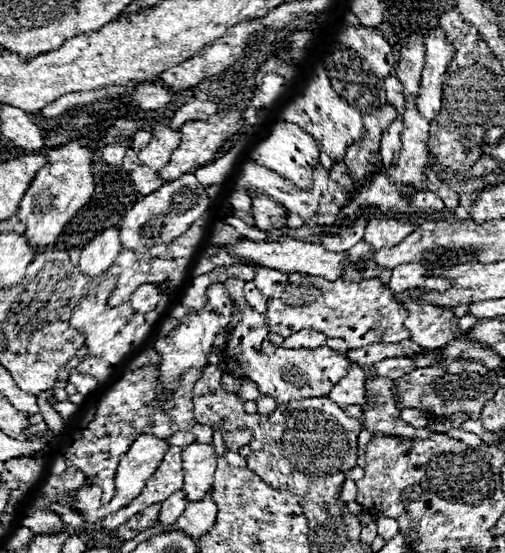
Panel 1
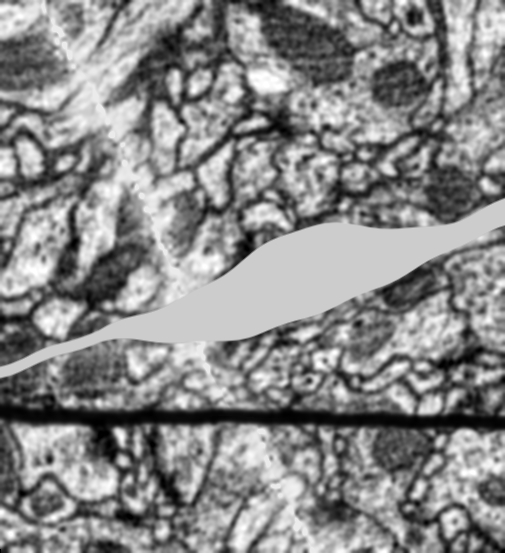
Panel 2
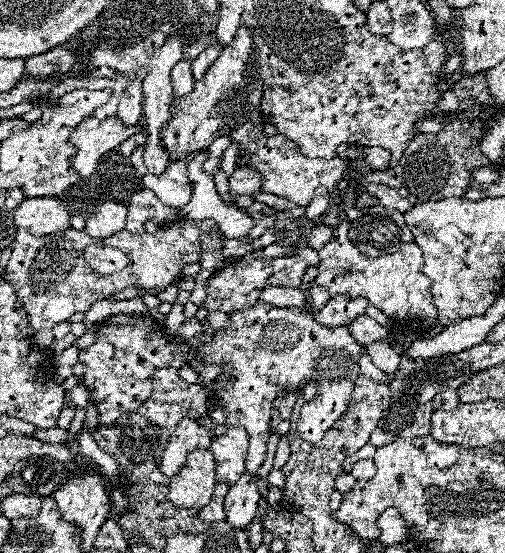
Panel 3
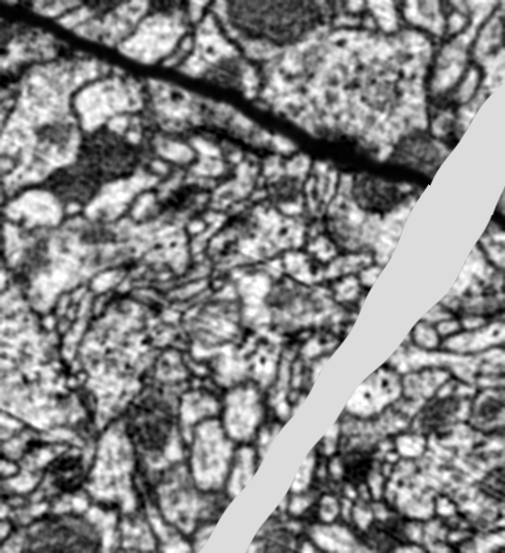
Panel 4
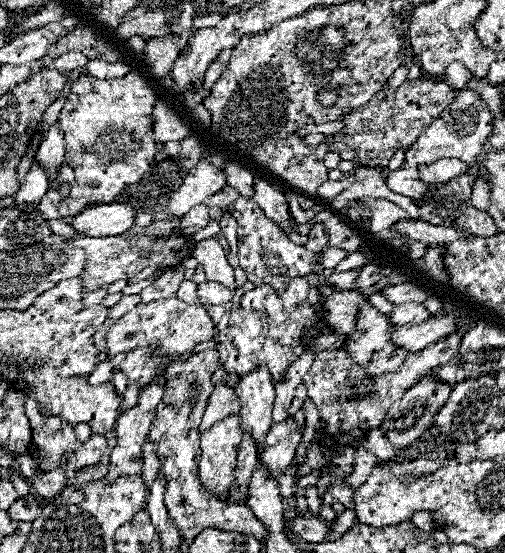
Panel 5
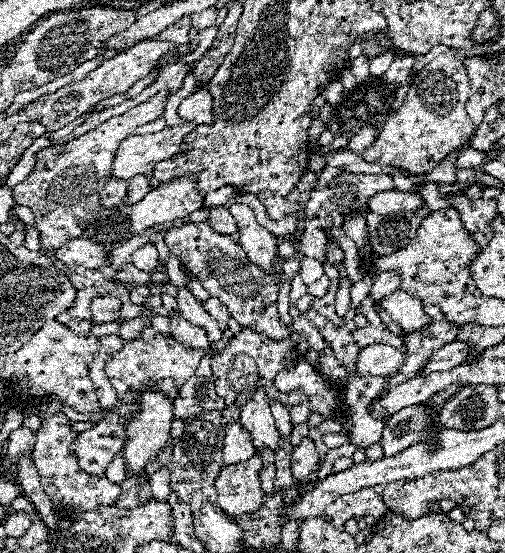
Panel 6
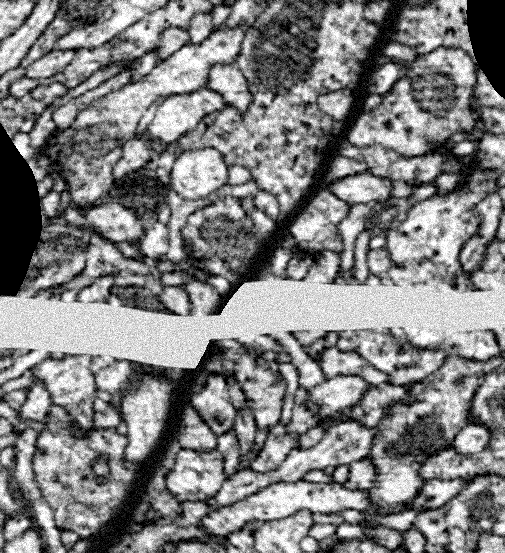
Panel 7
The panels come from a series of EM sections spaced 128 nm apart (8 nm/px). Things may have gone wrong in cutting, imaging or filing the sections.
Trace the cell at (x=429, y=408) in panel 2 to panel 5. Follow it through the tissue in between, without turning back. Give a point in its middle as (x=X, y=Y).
(x=403, y=314)

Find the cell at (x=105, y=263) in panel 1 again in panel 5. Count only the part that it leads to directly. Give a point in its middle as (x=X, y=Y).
(x=205, y=179)

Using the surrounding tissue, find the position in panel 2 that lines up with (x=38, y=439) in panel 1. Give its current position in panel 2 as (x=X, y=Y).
(x=105, y=488)

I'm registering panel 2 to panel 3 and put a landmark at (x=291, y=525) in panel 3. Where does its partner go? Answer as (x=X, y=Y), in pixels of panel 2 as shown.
(x=358, y=539)

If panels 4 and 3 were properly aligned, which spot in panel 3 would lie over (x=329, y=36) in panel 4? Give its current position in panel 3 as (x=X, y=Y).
(x=351, y=56)

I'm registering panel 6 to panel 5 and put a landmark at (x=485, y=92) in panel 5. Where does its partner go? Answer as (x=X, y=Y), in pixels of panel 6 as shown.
(x=456, y=55)

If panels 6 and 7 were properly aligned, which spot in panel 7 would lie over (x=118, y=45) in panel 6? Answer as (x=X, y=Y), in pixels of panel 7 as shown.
(x=135, y=3)

